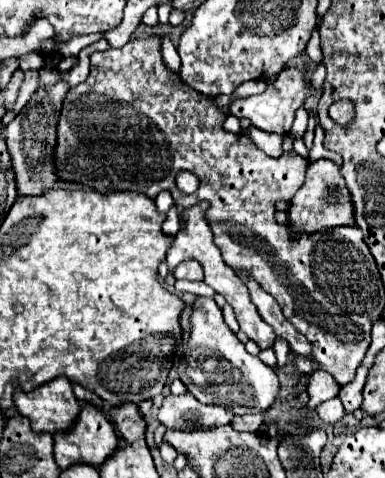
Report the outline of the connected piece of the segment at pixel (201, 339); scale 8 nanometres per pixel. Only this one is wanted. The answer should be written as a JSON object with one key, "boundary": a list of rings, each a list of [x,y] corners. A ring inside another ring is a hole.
{"boundary":[[[196,298],[194,314],[190,318],[190,340],[186,352],[192,356],[180,366],[180,380],[186,384],[202,404],[216,404],[232,408],[234,414],[262,414],[280,396],[280,380],[276,372],[266,366],[258,356],[250,356],[244,344],[230,332],[224,322],[222,310],[212,298]],[[214,360],[214,364],[212,364]],[[214,398],[214,400],[212,400]],[[230,402],[238,402],[230,406]]]}

